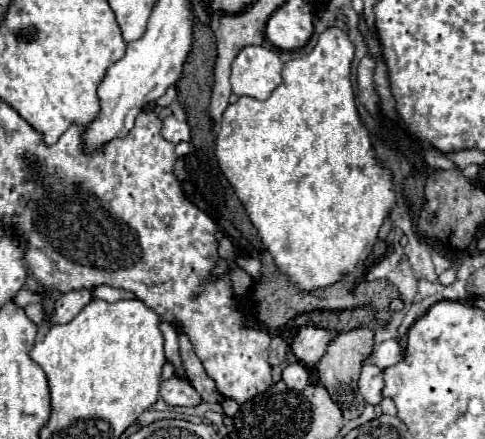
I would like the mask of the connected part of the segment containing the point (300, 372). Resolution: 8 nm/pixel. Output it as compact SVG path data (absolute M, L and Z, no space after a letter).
M292 363L282 371L282 381L286 383L288 389L302 391L308 385L309 372L302 363Z

